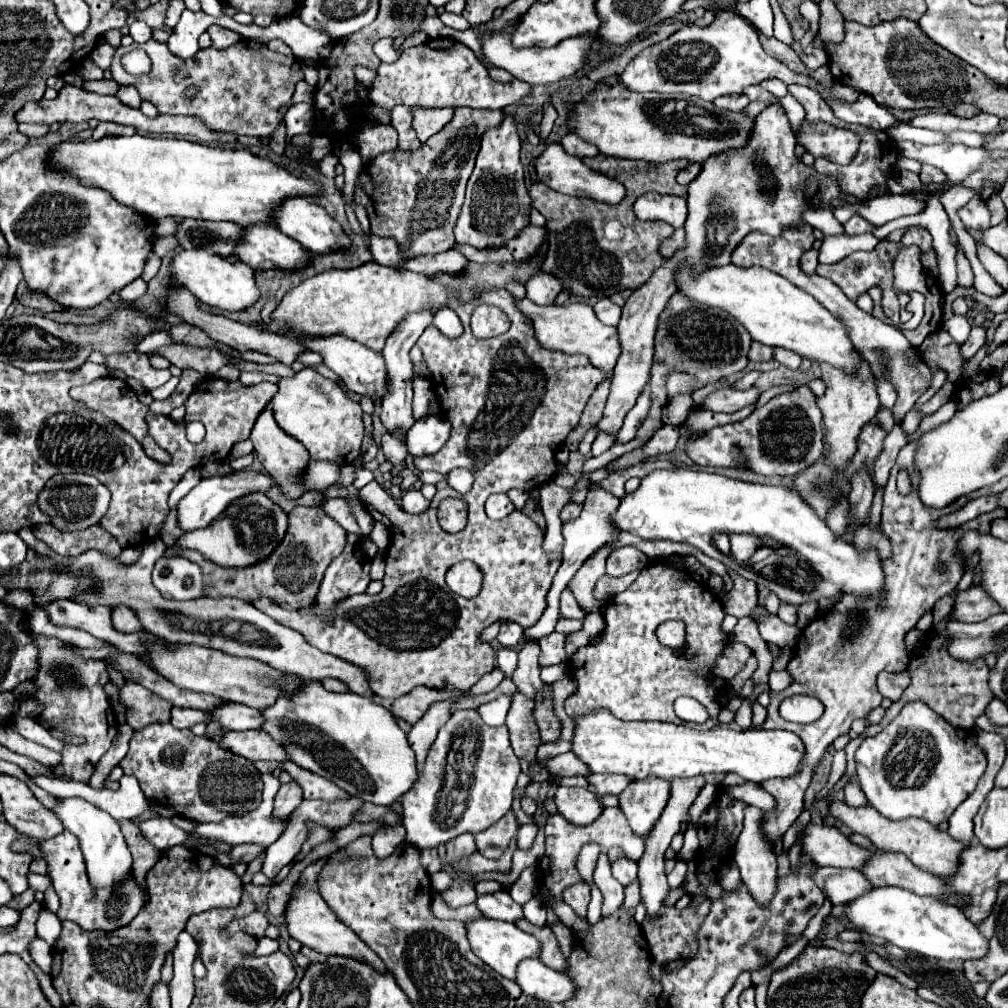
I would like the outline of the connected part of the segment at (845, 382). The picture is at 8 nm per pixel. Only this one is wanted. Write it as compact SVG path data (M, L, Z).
M862 358L862 364L858 364L854 374L844 374L842 370L820 362L822 370L822 380L826 384L826 392L818 398L818 408L822 410L824 416L824 426L826 426L826 444L828 444L828 454L830 454L830 464L844 468L848 456L856 452L856 436L862 430L862 424L870 422L876 412L880 410L880 400L874 384L874 376L870 374L868 362Z

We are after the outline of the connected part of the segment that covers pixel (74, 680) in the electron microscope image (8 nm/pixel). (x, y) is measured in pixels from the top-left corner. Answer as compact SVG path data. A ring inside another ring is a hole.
M32 634L32 640L38 648L38 670L32 678L36 686L34 700L38 700L44 708L40 714L44 724L52 732L64 732L64 734L74 734L84 738L82 746L64 742L64 748L60 752L62 762L52 766L52 774L56 778L88 782L96 772L98 760L108 752L112 738L118 732L114 710L104 692L106 684L110 682L106 662L86 660L72 644L52 636Z

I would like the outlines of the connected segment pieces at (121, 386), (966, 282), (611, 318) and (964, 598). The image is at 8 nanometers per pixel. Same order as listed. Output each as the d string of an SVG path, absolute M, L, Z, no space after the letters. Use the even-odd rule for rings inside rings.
M104 376L104 378L98 378L98 380L90 382L90 384L72 388L72 390L70 390L70 396L72 396L74 400L78 400L78 402L84 402L88 408L102 412L104 416L108 416L110 420L114 420L120 428L124 428L128 434L132 434L132 436L142 444L144 452L146 452L152 460L156 460L156 462L160 462L160 464L168 464L168 462L172 460L172 456L170 456L168 452L164 452L164 450L152 440L152 436L148 434L148 422L146 422L146 418L144 418L146 412L148 412L148 406L144 406L144 404L138 400L136 392L134 392L124 380L114 378L114 376Z
M958 248L958 254L956 254L956 260L958 260L958 282L960 282L960 286L972 286L974 274L972 274L968 258L964 256L964 252L960 248Z
M602 298L602 300L598 300L596 304L594 304L594 312L596 312L596 316L604 322L604 324L608 324L608 326L616 326L618 324L618 320L620 320L620 306L616 306L612 300L608 300L608 298Z
M970 586L968 590L956 590L954 604L952 604L952 616L958 622L982 622L992 614L1002 612L990 596L982 594L982 588Z

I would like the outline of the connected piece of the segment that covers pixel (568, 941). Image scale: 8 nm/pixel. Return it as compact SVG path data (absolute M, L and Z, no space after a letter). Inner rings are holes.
M556 924L554 934L556 934L556 938L558 938L558 944L560 944L562 954L568 958L570 952L574 950L574 936L572 936L572 932L566 930L566 928L562 928L562 924Z

